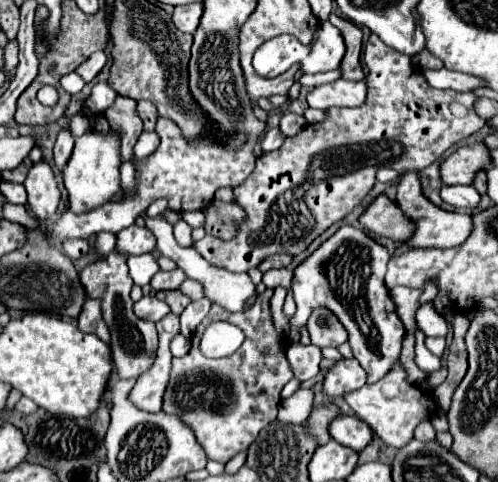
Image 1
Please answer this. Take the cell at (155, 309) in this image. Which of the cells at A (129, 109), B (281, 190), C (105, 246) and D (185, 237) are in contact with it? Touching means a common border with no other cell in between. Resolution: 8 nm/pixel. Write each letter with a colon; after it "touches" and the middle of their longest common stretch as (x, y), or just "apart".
A: apart
B: apart
C: apart
D: apart

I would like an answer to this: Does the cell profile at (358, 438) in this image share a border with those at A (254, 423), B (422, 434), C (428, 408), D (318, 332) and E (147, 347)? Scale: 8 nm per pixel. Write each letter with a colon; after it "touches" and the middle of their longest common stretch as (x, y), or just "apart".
A: apart
B: apart
C: touches (365, 423)
D: apart
E: apart

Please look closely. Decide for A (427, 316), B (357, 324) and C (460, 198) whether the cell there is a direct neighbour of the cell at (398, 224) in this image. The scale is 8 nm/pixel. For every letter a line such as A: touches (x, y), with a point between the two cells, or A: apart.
A: apart
B: touches (364, 228)
C: apart

